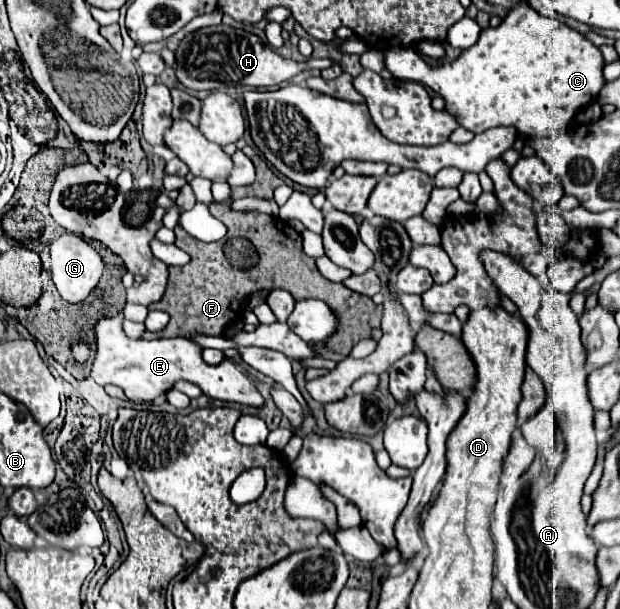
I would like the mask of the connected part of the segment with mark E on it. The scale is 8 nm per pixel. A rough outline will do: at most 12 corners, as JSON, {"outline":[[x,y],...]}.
{"outline":[[101,317],[99,385],[151,401],[189,381],[211,399],[255,409],[255,383],[231,359],[207,365],[189,339],[129,339]]}

